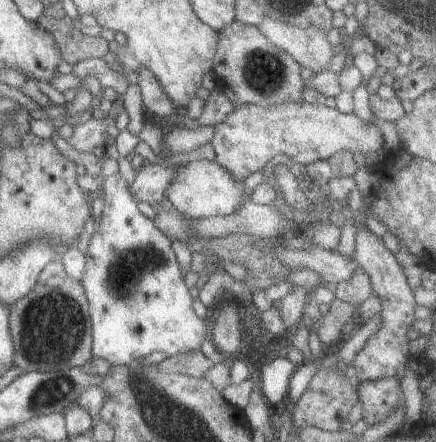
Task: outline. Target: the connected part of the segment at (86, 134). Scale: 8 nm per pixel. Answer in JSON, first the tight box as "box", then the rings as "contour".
{"box":[64,99,123,152],"contour":[[[121,99],[114,101],[111,107],[109,107],[109,111],[102,118],[91,117],[84,122],[74,124],[71,136],[64,140],[71,145],[72,149],[78,152],[91,152],[93,147],[105,145],[103,133],[107,133],[107,125],[111,120],[110,117],[117,117],[123,109]]]}

